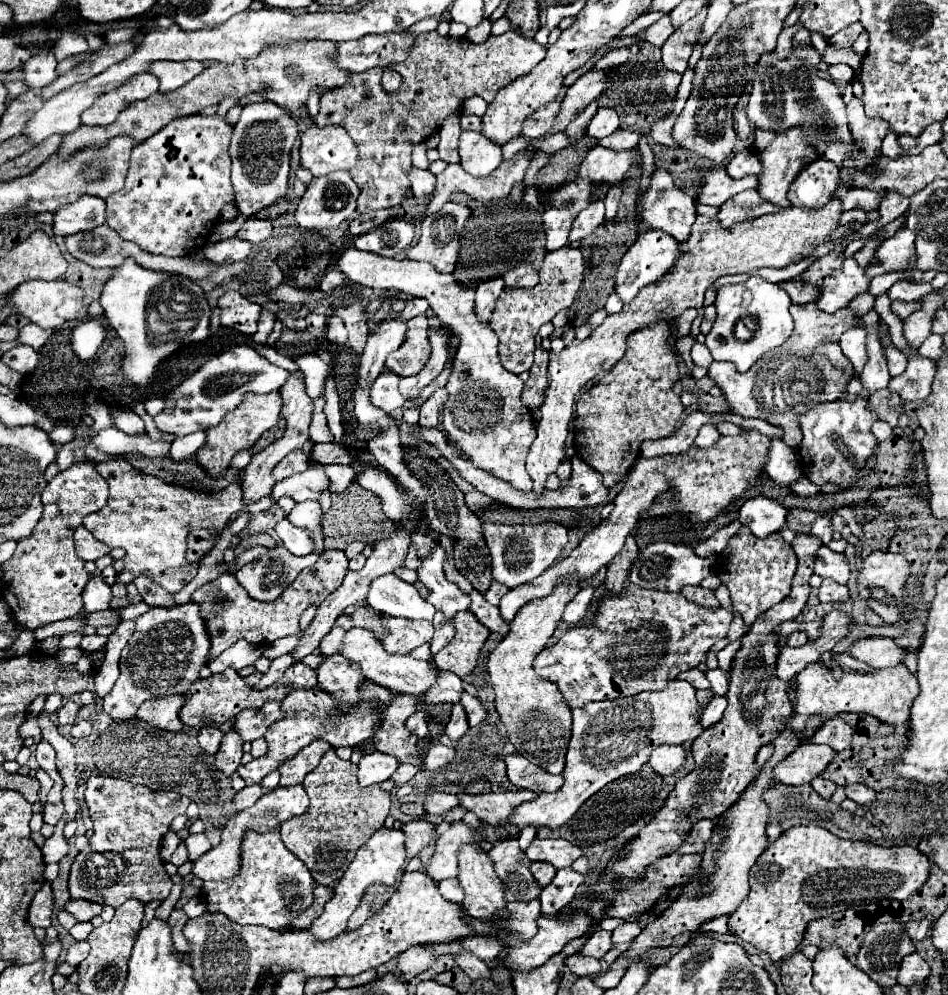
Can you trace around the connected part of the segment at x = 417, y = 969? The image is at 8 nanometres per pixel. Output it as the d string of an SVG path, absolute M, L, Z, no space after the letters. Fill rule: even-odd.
M415 946L397 956L397 966L407 978L413 978L427 970L433 964L433 960L435 958L429 954L429 946Z

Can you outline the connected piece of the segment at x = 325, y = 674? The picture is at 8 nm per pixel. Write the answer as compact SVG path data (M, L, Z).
M325 656L325 660L317 666L317 688L335 694L341 706L353 706L359 700L357 688L367 680L359 666L345 660L343 656Z

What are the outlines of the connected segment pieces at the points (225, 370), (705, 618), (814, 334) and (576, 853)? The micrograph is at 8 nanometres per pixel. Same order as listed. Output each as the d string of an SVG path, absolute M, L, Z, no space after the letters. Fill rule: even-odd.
M235 346L233 350L211 358L197 372L185 378L171 394L175 404L167 406L161 414L157 414L155 424L161 432L171 432L175 436L185 436L197 430L207 430L211 426L217 426L221 418L241 402L241 396L245 392L265 394L265 392L279 390L283 382L287 380L287 374L289 374L287 370L271 364L255 348Z
M629 584L621 594L605 594L599 604L599 612L587 626L567 630L557 644L545 648L535 658L535 672L541 678L559 686L565 702L571 708L583 706L593 700L613 700L619 696L633 696L645 690L663 690L667 682L675 680L679 672L697 668L707 656L713 644L727 636L731 614L723 608L709 610L689 602L683 594L645 590Z
M791 304L791 312L795 312L795 330L787 338L787 342L783 342L783 346L763 354L763 358L759 358L759 362L755 362L755 366L745 374L739 374L731 362L713 360L707 376L721 388L731 414L739 414L743 418L763 418L769 424L783 428L785 444L797 448L803 438L795 414L807 406L839 400L839 396L845 392L847 382L851 380L851 376L833 368L829 360L815 354L815 346L823 338L839 340L845 330L863 324L861 318L847 308L835 314L827 314L819 310L815 304Z
M535 838L531 846L525 850L531 862L549 862L555 868L567 868L573 860L577 860L583 852L579 846L567 840L539 840Z

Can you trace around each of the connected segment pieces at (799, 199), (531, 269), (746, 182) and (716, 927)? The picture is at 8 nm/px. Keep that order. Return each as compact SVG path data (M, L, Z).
M817 160L807 164L791 184L787 194L791 206L813 210L823 208L839 188L839 168L833 162Z
M529 262L525 264L519 264L515 268L511 268L505 276L505 286L507 288L531 288L539 282L539 272L535 270L535 266Z
M697 168L693 174L699 176L699 196L697 202L701 204L711 204L711 206L721 206L725 200L733 198L735 194L747 190L747 188L757 188L757 176L747 176L741 180L729 178L725 168Z
M727 916L711 918L711 920L703 922L699 930L701 930L701 932L719 932L719 934L727 934L727 932L729 932L729 928L727 928Z

